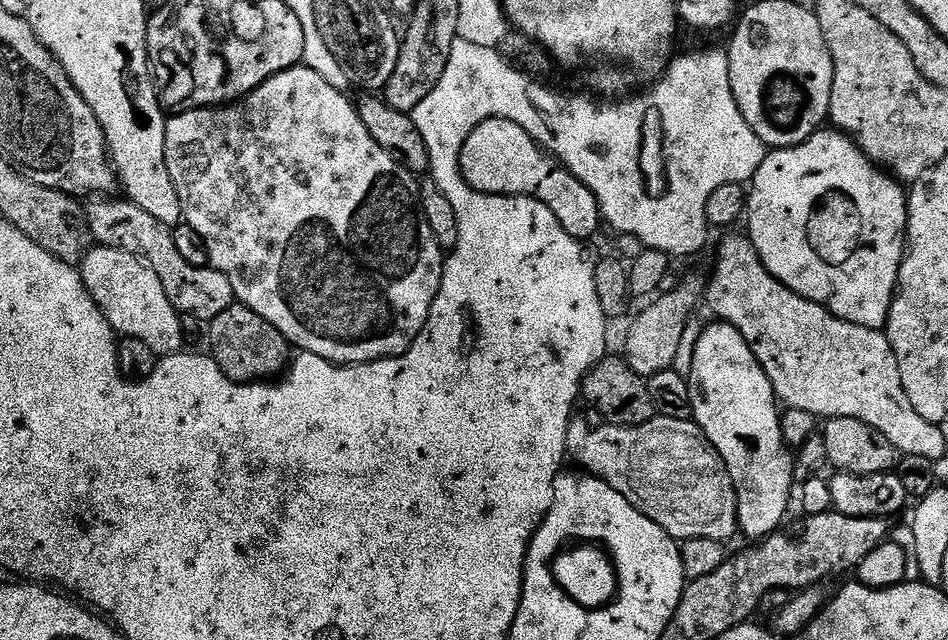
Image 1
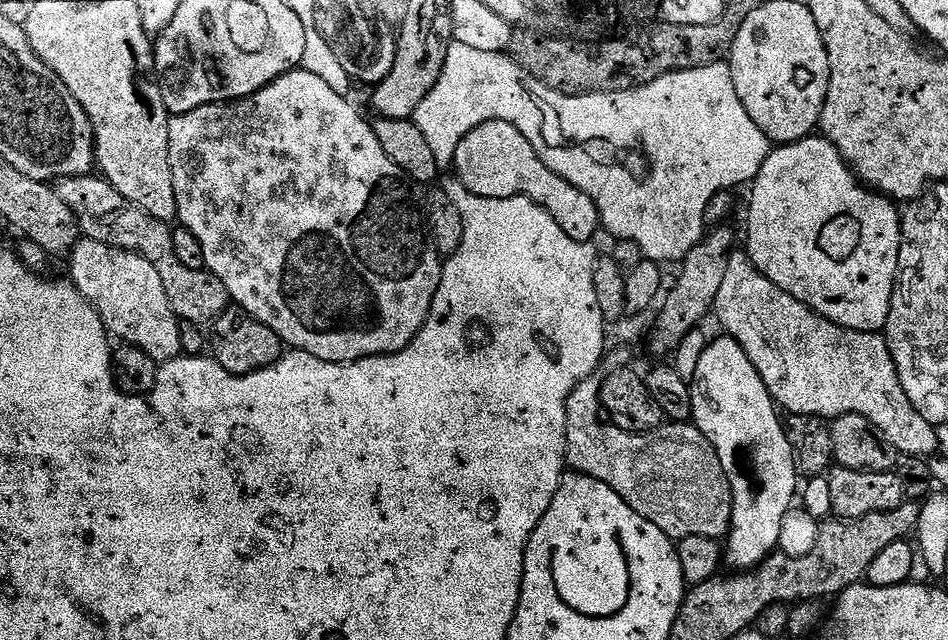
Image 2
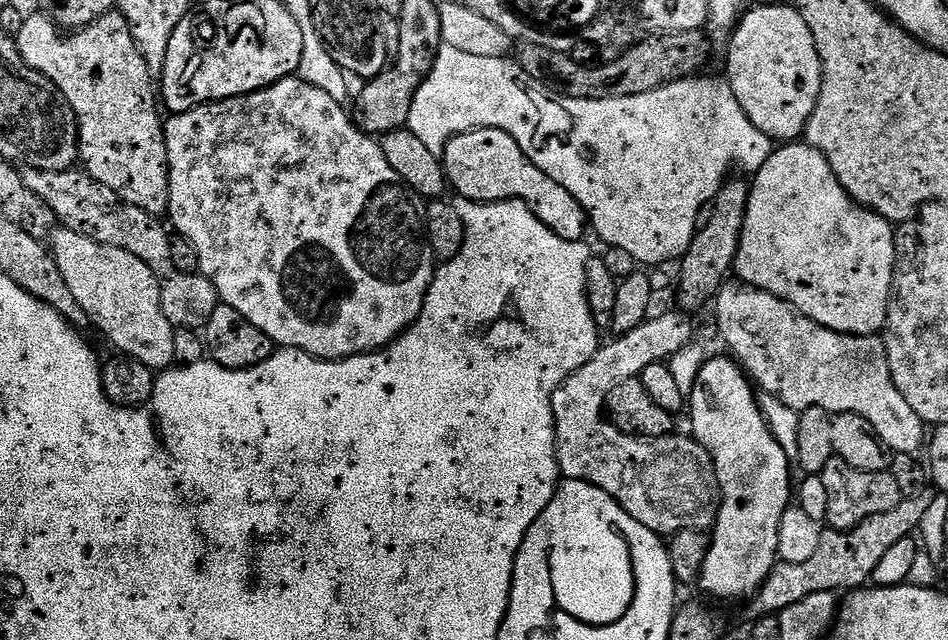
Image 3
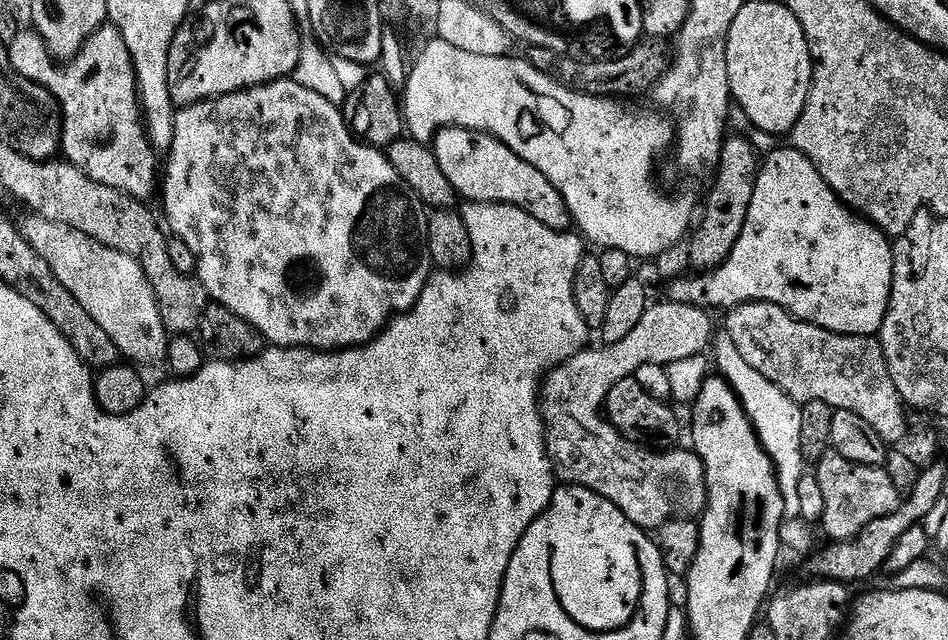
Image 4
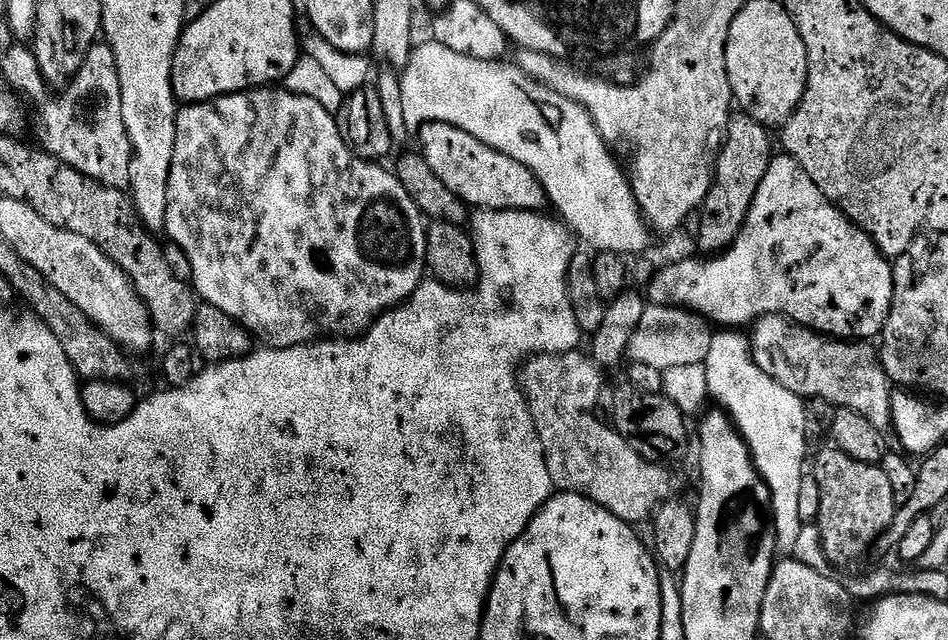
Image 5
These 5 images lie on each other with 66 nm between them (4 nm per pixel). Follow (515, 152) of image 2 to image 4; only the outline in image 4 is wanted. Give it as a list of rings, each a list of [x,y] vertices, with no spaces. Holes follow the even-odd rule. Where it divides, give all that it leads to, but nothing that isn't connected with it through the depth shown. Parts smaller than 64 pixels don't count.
[[[447,127],[436,133],[430,147],[457,197],[473,204],[509,204],[538,218],[542,226],[555,232],[566,232],[573,227],[570,210],[562,194],[550,186],[550,178],[530,166],[530,162],[518,158],[518,154],[496,136],[474,129]]]

